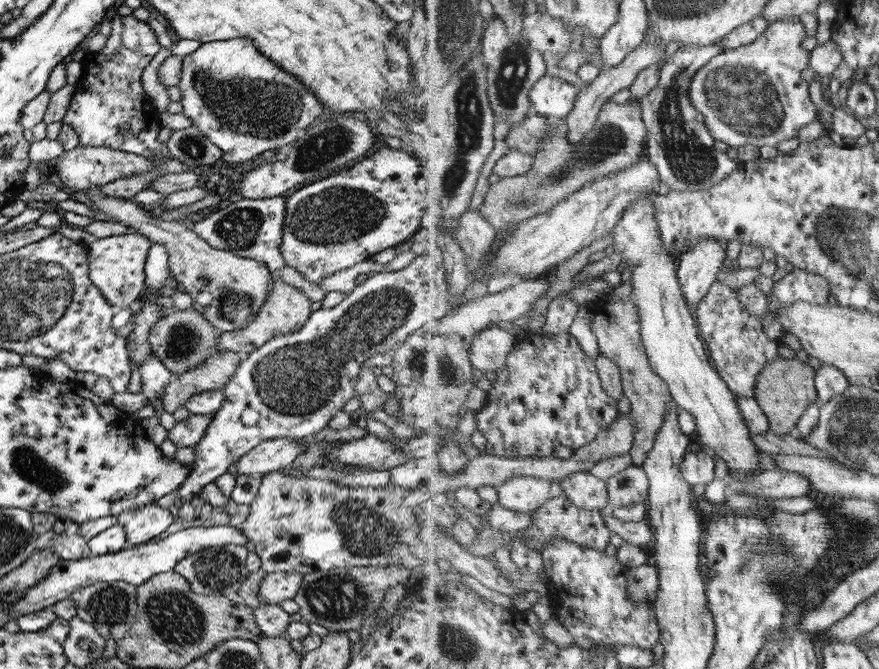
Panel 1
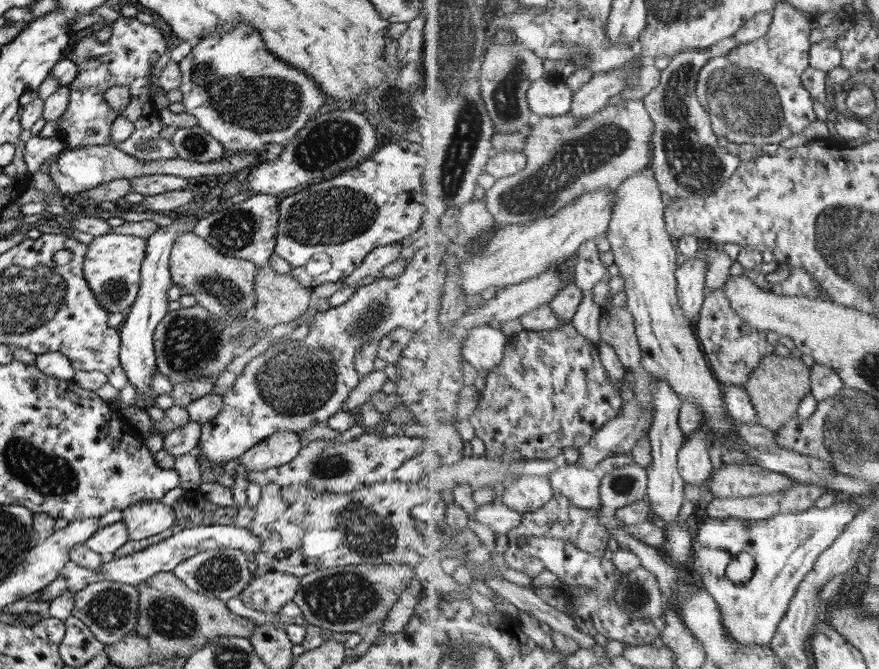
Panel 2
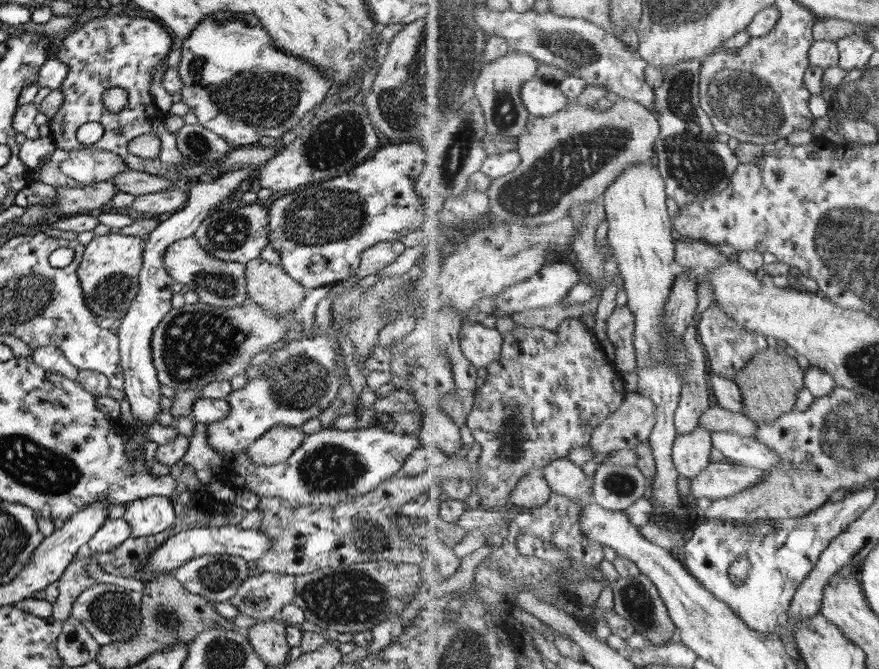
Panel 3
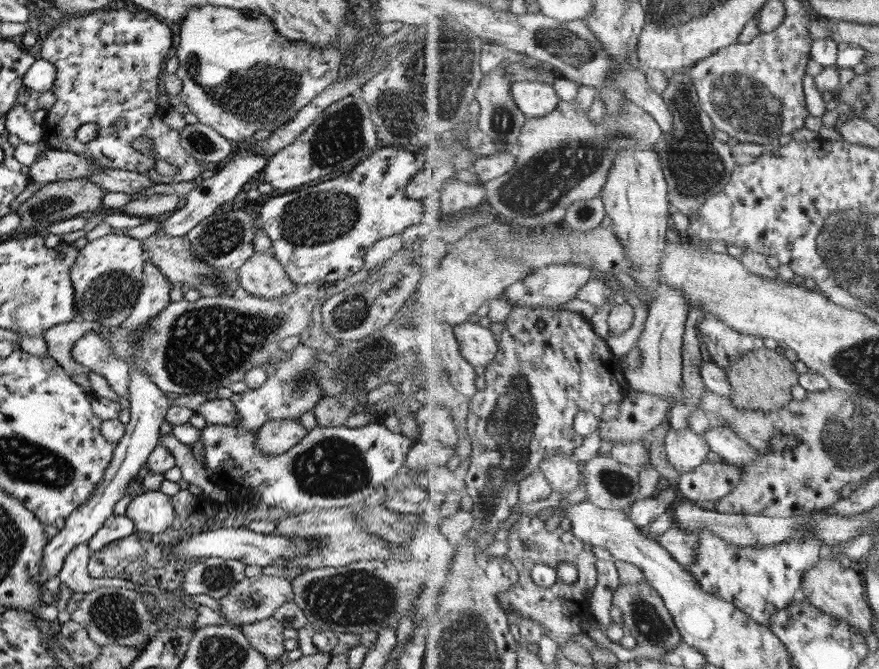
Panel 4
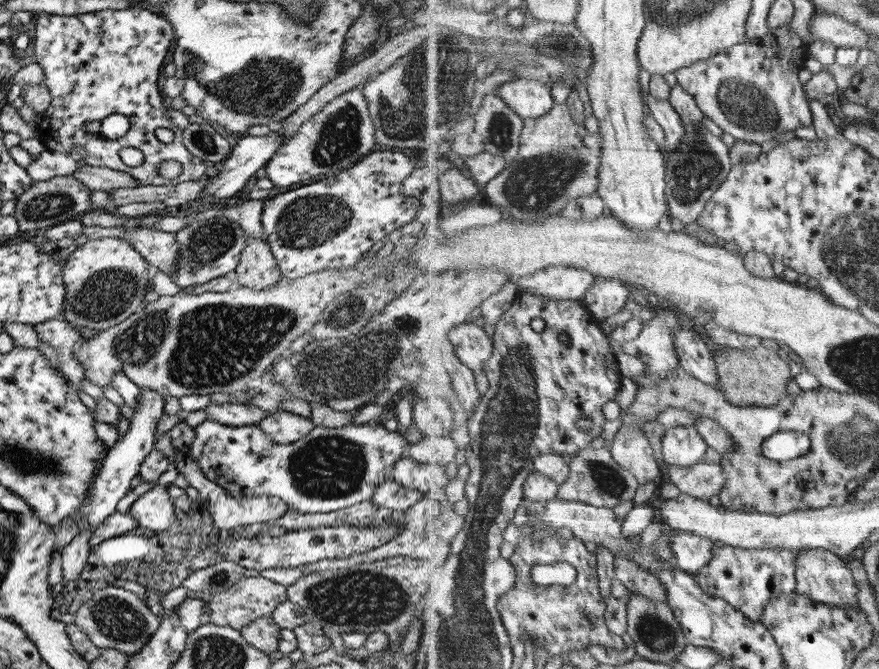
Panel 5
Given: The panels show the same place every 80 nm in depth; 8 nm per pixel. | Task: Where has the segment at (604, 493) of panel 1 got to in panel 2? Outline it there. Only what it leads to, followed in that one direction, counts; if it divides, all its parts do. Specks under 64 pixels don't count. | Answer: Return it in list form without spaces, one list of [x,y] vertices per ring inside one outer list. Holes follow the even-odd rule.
[[[557,462],[550,477],[555,493],[584,509],[602,506],[602,475],[577,464]]]

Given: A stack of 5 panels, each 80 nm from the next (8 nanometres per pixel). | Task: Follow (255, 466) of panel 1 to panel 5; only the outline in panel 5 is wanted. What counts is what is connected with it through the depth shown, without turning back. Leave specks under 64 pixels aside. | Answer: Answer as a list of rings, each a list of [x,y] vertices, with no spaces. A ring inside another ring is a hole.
[[[281,410],[263,417],[257,426],[270,438],[270,442],[291,444],[303,438],[314,427],[314,424],[310,419]]]

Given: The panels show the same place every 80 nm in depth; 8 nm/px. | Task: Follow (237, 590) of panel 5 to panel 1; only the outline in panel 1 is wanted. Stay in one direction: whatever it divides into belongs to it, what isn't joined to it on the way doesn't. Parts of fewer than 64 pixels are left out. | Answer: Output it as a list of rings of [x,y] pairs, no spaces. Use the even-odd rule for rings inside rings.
[[[274,572],[267,573],[258,584],[258,598],[262,604],[279,604],[282,600],[289,600],[299,590],[302,574],[297,572]]]

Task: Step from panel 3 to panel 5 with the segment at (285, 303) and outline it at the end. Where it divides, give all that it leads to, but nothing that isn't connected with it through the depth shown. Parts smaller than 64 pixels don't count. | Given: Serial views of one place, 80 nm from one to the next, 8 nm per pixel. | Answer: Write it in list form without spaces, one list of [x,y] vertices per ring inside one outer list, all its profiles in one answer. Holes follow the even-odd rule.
[[[245,233],[245,248],[235,266],[235,278],[243,288],[265,290],[282,279],[276,260],[265,241],[255,240]]]

